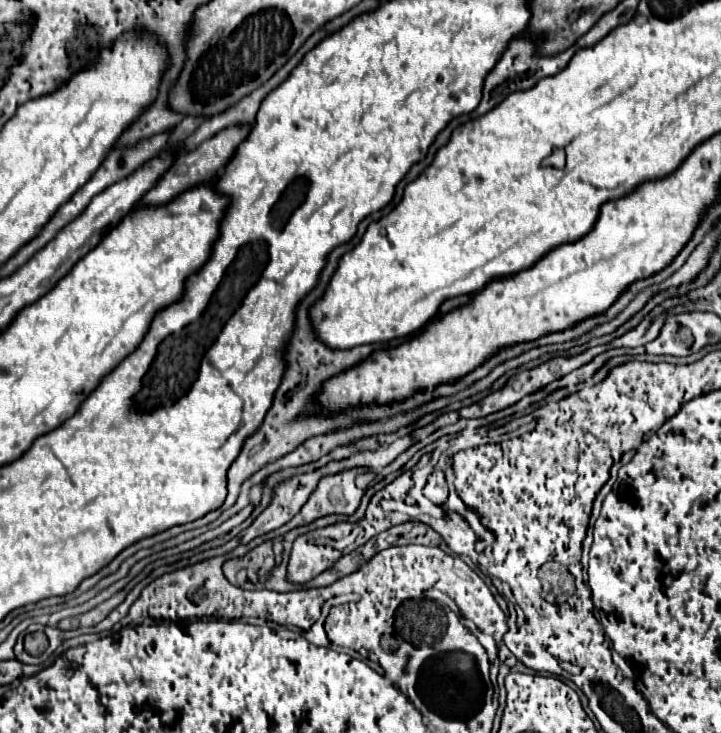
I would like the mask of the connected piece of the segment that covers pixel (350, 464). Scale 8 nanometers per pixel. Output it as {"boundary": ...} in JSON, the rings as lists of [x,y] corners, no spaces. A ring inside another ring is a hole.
{"boundary":[[[407,435],[401,441],[395,441],[395,443],[387,445],[387,447],[379,447],[373,453],[357,453],[357,455],[345,459],[345,465],[347,465],[347,469],[355,469],[355,467],[367,467],[367,469],[371,469],[371,467],[385,467],[385,465],[393,463],[413,443],[415,443],[413,437]]]}

